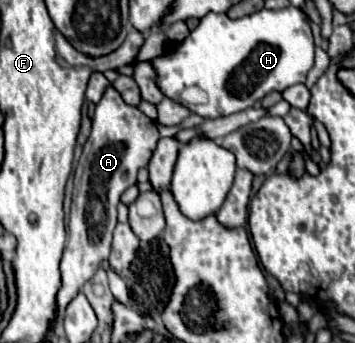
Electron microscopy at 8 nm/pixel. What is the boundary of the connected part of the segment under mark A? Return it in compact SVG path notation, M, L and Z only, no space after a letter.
M108 87L96 115L92 119L92 133L84 145L82 157L74 171L74 197L68 223L68 243L62 256L62 289L58 291L58 319L62 321L64 309L80 291L80 287L94 275L110 255L112 231L116 227L116 207L120 195L136 183L136 173L142 165L148 165L156 143L160 139L158 125L148 119L138 107L130 107L122 101L114 87Z

